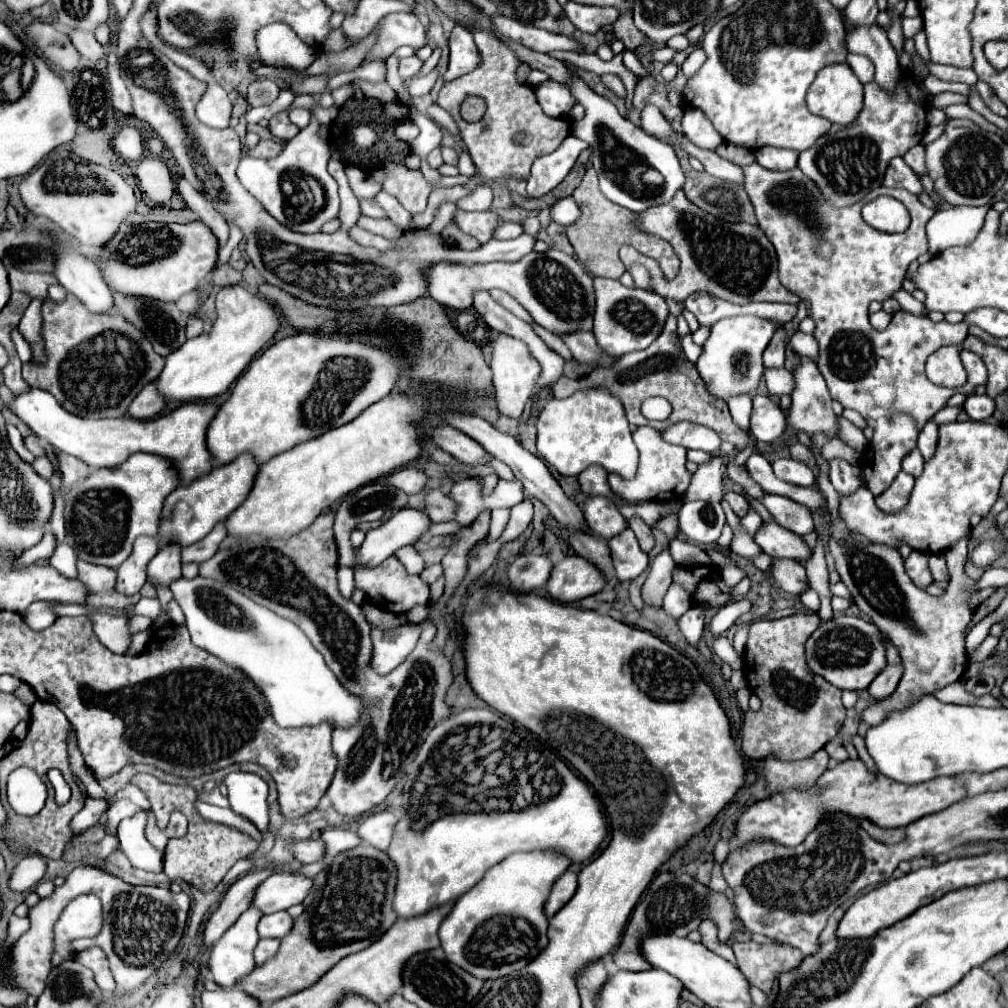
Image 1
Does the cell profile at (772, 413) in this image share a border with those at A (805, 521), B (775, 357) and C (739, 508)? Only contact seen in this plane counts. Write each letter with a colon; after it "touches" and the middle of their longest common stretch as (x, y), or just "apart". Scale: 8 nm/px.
A: apart
B: apart
C: apart

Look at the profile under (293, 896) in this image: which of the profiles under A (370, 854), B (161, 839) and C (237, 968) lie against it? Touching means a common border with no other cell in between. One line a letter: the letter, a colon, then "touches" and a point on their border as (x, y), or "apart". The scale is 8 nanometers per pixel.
A: touches (307, 891)
B: apart
C: touches (257, 909)

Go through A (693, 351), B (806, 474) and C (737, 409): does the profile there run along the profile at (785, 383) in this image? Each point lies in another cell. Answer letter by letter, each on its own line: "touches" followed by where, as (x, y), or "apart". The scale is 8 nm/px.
A: apart
B: apart
C: apart

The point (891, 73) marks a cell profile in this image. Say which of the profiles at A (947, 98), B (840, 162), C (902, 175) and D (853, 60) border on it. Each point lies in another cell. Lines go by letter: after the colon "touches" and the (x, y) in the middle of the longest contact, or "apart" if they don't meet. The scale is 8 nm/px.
A: apart
B: touches (884, 88)
C: apart
D: touches (868, 59)

